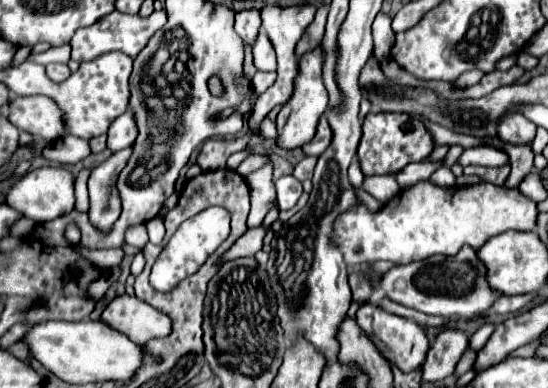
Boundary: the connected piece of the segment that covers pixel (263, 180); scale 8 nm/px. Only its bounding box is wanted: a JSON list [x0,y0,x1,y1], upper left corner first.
[246,164,276,228]

